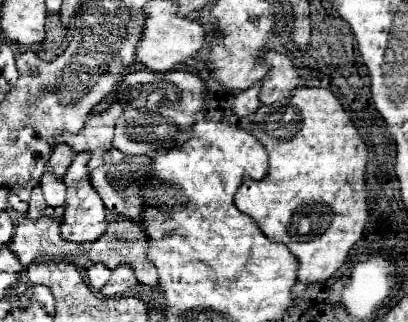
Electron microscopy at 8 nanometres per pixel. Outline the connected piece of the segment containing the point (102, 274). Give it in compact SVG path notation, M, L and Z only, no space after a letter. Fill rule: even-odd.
M92 264L92 266L86 270L86 274L88 274L90 286L92 286L94 290L102 290L102 288L108 284L108 280L110 280L112 270L108 270L104 264Z

